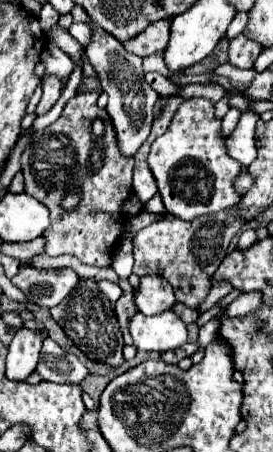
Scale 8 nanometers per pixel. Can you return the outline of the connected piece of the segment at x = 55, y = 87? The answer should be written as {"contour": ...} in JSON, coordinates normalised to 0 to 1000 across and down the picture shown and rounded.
{"contour":[[[168,168],[154,195],[161,195],[161,208],[154,208],[154,221],[147,221],[139,239],[132,239],[139,257],[147,257],[147,252],[168,252],[168,248],[205,230],[205,221],[220,217],[220,195],[227,195],[227,186],[220,186],[212,168]]]}

